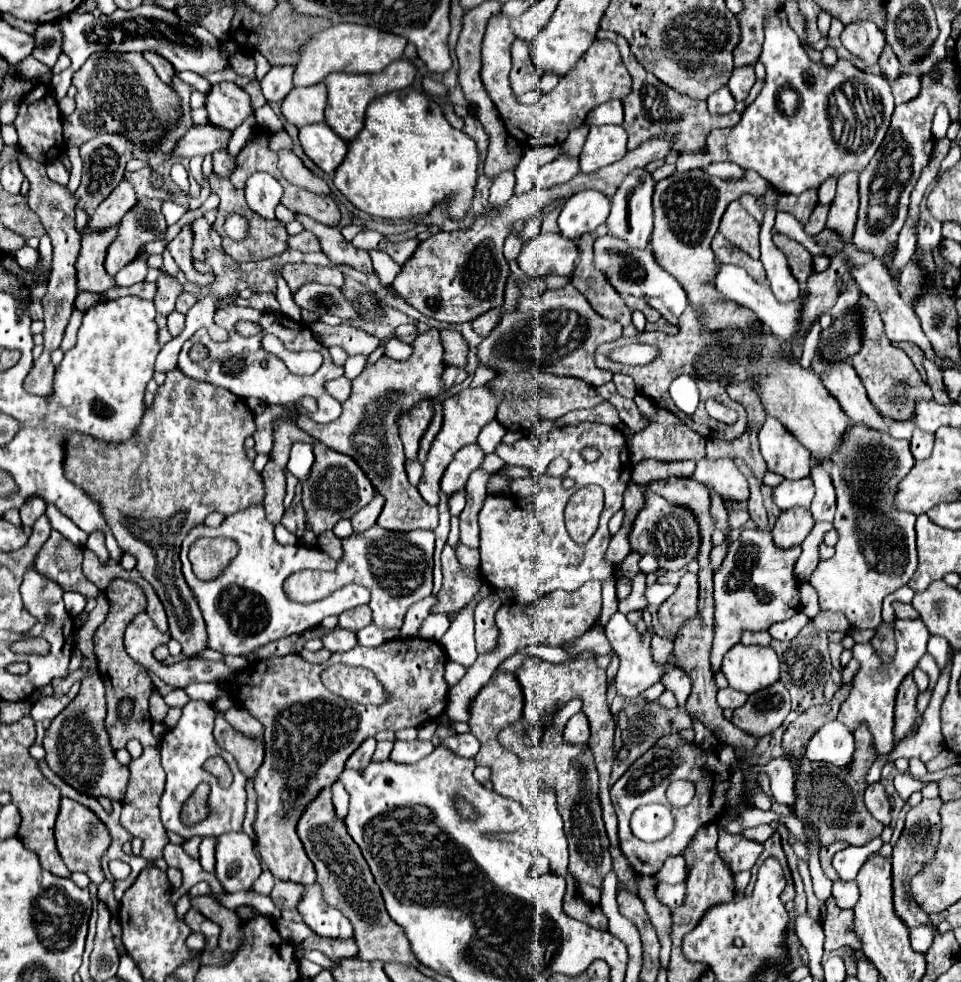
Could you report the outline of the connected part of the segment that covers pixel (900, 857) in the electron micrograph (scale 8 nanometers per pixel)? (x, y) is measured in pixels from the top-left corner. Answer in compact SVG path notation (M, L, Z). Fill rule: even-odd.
M921 800L917 806L913 806L907 814L905 820L905 830L899 838L899 842L893 846L893 856L891 856L891 866L893 866L893 900L895 900L895 914L905 922L909 930L927 924L927 914L915 904L909 892L909 882L913 874L917 874L927 860L935 856L935 848L939 844L939 808L941 800Z

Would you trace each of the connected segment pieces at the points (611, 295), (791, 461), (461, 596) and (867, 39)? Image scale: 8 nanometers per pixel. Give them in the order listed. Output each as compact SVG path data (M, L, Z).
M597 234L581 236L579 240L581 256L579 256L579 264L575 266L571 284L579 292L583 292L583 296L587 296L589 304L603 318L617 320L621 326L631 324L631 310L627 308L619 292L611 288L611 282L607 280L607 276L603 276L603 272L599 272L593 264L593 242L595 240L597 240Z
M767 416L759 430L759 446L769 472L789 480L809 476L811 452L779 420Z
M446 544L441 554L443 581L441 590L437 594L437 602L433 614L453 614L457 610L461 610L467 600L471 600L479 586L481 586L481 578L475 576L467 576L459 562L455 550L449 544Z
M861 20L857 24L849 24L841 34L841 44L857 58L865 62L865 66L877 64L883 48L885 48L885 36L883 32L867 20Z

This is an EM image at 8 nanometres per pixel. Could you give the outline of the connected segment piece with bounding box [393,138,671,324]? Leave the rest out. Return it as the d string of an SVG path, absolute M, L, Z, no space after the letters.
M653 138L639 148L625 154L623 160L601 168L595 174L577 174L575 180L569 180L563 186L557 186L553 190L529 190L525 194L513 194L505 206L487 208L483 216L479 216L471 228L467 230L453 230L453 232L437 232L425 242L417 246L413 256L403 264L401 272L397 274L393 288L397 294L405 298L407 304L411 304L421 314L449 322L449 324L463 324L473 322L477 316L503 306L505 296L505 284L509 278L509 264L503 256L503 242L511 232L511 226L519 220L527 220L535 216L541 208L549 206L551 202L569 198L581 190L593 188L603 192L609 200L617 192L619 182L623 182L623 176L635 168L643 168L645 164L665 158L671 152L671 142Z

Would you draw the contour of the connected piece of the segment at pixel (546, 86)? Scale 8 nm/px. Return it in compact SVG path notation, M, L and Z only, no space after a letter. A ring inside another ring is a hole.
M553 73L543 74L537 88L543 94L546 94L550 92L551 90L553 90L553 88L555 88L559 80L560 78L558 76L555 76L555 74Z

